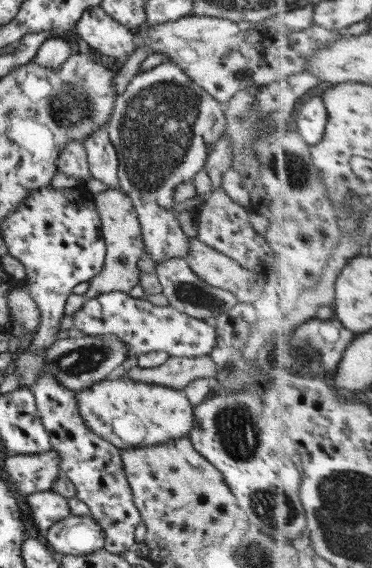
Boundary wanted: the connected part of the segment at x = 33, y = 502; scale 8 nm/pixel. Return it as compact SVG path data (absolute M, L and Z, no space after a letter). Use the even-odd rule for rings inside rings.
M50 490L28 494L25 500L30 509L30 519L40 534L70 514L66 498Z

